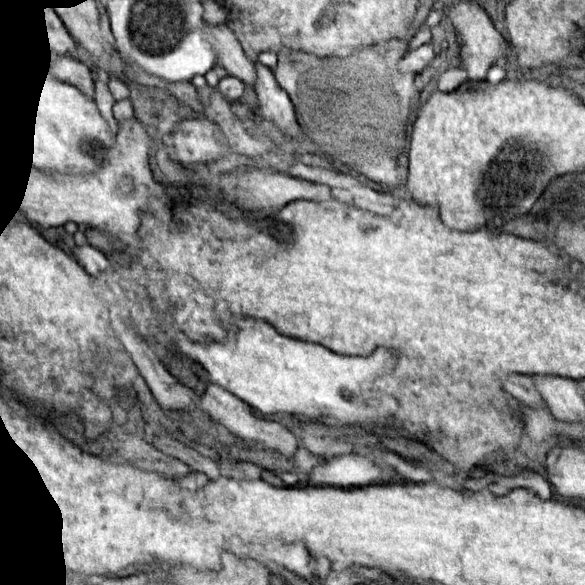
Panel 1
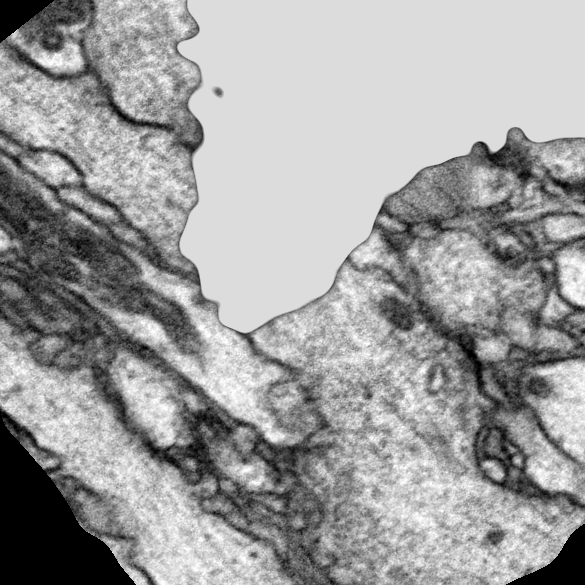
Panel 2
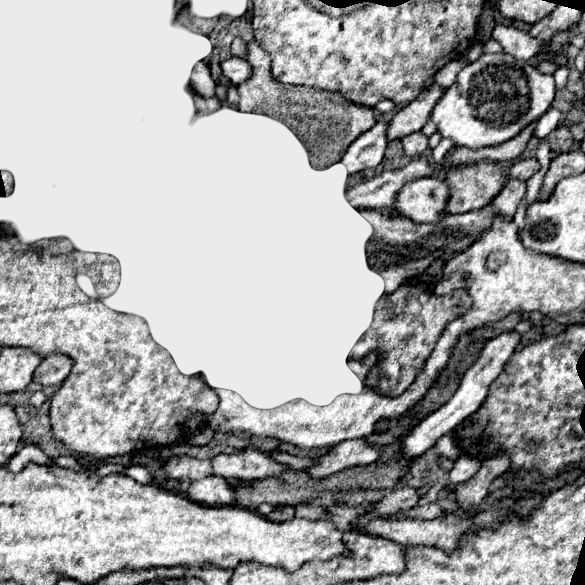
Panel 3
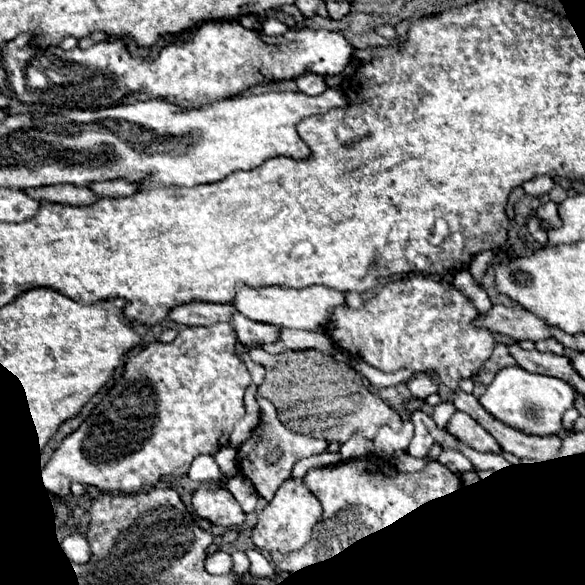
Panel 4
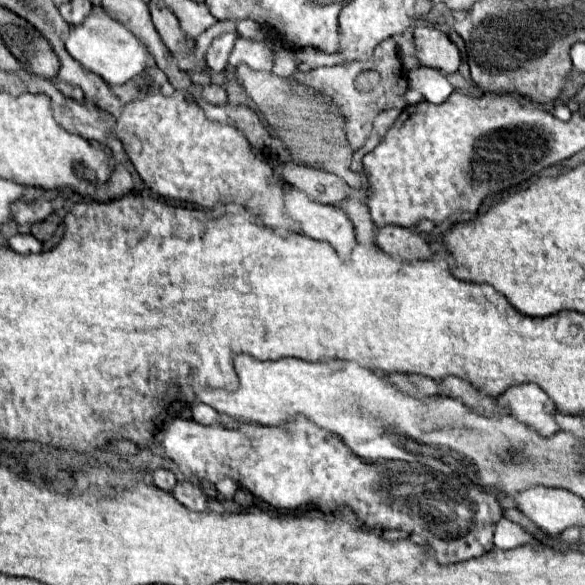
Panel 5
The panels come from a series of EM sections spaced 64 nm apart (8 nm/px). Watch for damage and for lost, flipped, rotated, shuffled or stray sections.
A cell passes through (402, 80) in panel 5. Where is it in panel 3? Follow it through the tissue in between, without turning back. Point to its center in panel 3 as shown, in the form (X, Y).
(238, 70)

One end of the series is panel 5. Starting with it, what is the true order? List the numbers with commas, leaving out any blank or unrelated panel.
5, 4, 2, 1, 3

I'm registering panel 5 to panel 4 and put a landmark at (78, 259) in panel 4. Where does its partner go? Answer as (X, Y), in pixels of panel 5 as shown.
(485, 329)

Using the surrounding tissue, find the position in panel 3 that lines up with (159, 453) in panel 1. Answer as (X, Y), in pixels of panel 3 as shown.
(399, 515)

